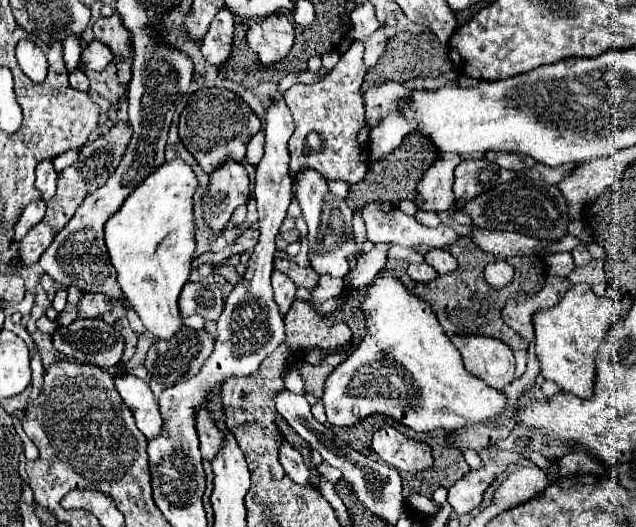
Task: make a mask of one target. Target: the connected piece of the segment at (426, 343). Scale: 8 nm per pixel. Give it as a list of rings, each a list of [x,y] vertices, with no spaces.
[[[382,269],[366,287],[364,341],[324,383],[322,403],[328,423],[350,427],[368,415],[382,413],[414,431],[458,431],[502,413],[506,397],[464,369],[458,349],[442,333],[430,305],[404,291],[408,291],[404,283],[388,269]]]

